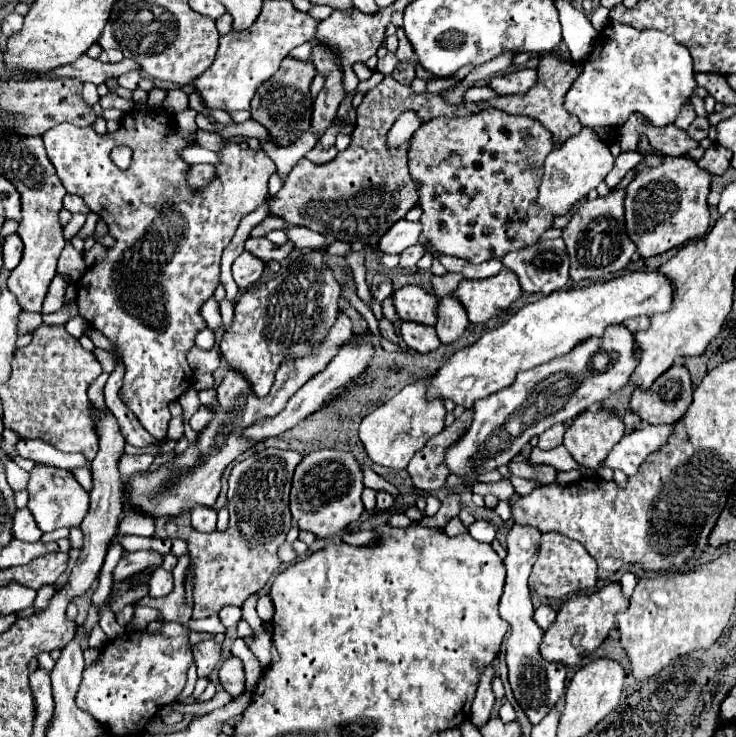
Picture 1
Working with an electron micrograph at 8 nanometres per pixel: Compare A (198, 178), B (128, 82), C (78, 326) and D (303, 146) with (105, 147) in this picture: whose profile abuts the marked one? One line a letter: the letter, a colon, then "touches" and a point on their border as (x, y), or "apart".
A: touches (203, 187)
B: apart
C: touches (84, 319)
D: touches (271, 159)

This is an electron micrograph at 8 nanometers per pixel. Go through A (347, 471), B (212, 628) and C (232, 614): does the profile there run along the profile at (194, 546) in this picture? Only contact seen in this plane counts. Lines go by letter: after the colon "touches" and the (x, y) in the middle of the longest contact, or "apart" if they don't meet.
A: touches (290, 490)
B: touches (204, 618)
C: touches (229, 605)

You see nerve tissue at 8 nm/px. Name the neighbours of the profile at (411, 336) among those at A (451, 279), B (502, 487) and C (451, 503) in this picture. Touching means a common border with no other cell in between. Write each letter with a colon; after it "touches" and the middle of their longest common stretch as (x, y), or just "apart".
A: apart
B: apart
C: apart

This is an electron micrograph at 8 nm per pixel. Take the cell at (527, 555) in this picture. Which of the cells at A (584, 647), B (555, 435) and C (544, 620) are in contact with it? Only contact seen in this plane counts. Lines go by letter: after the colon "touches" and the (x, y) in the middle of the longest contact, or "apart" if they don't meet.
A: touches (545, 657)
B: apart
C: touches (535, 623)

